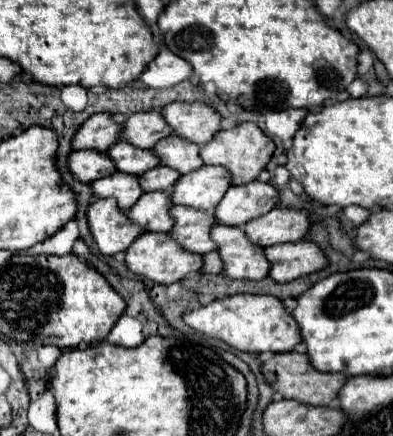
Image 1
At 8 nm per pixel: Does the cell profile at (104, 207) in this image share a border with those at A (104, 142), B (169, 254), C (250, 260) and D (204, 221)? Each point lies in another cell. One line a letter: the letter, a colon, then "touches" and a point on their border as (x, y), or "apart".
A: apart
B: touches (134, 240)
C: apart
D: apart

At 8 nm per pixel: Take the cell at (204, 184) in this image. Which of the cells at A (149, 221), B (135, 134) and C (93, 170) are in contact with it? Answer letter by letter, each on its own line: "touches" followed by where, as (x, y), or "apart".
A: touches (170, 199)
B: apart
C: apart

